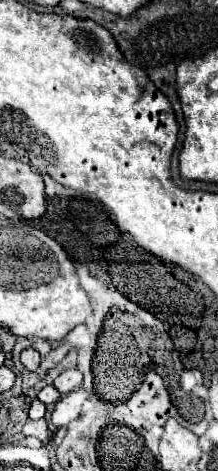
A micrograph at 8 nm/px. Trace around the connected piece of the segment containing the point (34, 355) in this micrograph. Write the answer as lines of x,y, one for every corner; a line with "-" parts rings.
29,347
29,349
21,351
21,363
23,363
23,367
27,367
29,371
37,371
39,361
41,361
41,357
39,357
39,353
37,353
35,349

